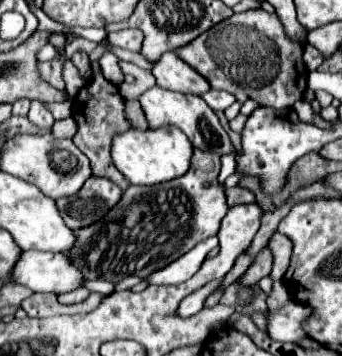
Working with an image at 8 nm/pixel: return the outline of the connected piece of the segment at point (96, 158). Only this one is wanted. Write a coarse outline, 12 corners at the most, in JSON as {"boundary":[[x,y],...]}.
{"boundary":[[92,61],[74,99],[76,147],[92,173],[126,189],[110,161],[112,137],[134,129],[124,97]]}

